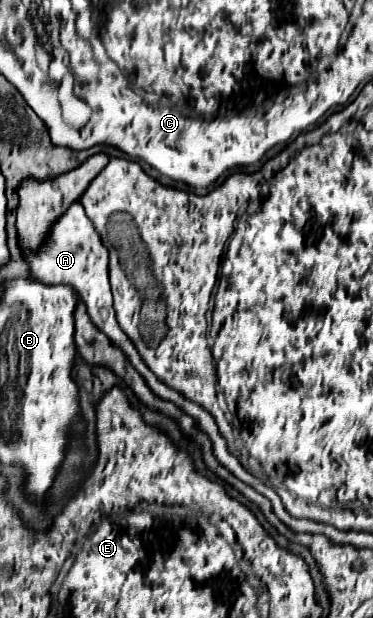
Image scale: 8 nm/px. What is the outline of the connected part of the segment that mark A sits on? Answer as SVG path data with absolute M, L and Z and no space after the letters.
M81 203L71 205L67 213L59 217L59 221L55 221L47 241L41 245L41 249L35 255L27 253L25 249L21 251L23 251L23 257L27 257L27 263L31 265L31 275L37 281L47 283L47 285L59 285L59 283L71 285L77 293L81 293L81 299L87 305L91 321L103 333L107 333L111 341L123 347L123 331L119 329L119 323L115 321L113 297L111 297L111 285L109 285L109 269L107 269L109 251L101 243L101 237L95 231L89 217L85 215L85 209L81 207Z

